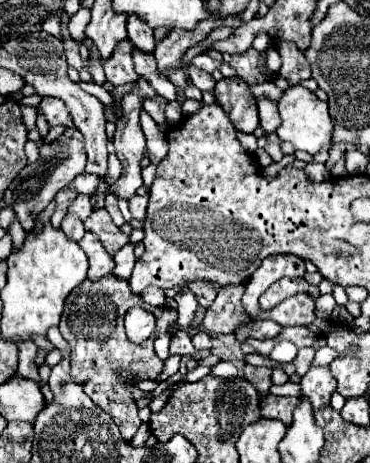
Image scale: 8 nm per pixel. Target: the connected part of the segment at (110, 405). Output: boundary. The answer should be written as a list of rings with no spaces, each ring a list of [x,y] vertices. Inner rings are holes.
[[[114,275],[102,277],[100,281],[86,279],[80,289],[74,289],[72,295],[68,295],[68,305],[64,309],[64,317],[60,321],[60,333],[70,343],[72,355],[72,379],[84,387],[84,393],[100,407],[104,409],[114,423],[120,427],[122,439],[130,441],[134,433],[140,427],[138,417],[138,405],[128,391],[134,389],[134,385],[142,379],[156,379],[162,373],[162,361],[154,353],[155,334],[142,345],[136,345],[128,341],[124,331],[124,315],[130,307],[142,307],[156,315],[158,330],[168,333],[168,327],[176,323],[178,313],[170,307],[154,307],[146,303],[142,297],[134,295],[128,287],[128,281],[116,279]],[[126,369],[132,373],[130,379],[120,379],[118,371]]]

